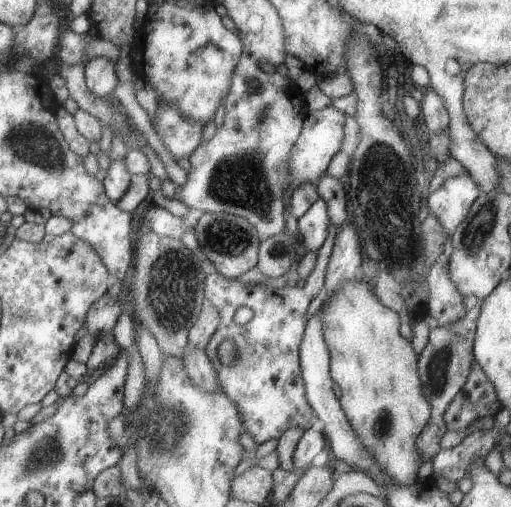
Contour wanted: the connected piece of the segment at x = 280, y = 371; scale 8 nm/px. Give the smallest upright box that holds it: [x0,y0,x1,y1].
[205,221,336,445]

